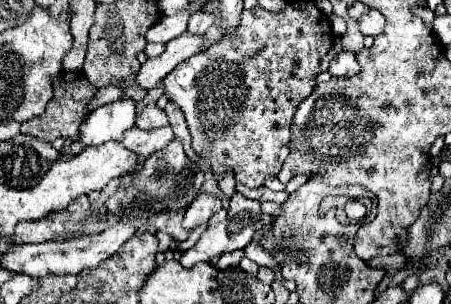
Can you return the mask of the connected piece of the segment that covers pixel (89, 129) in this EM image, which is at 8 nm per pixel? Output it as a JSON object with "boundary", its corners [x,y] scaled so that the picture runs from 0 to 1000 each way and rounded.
{"boundary":[[[257,329],[222,349],[200,368],[200,388],[177,408],[177,461],[191,480],[217,480],[239,461],[271,461],[271,441],[297,414],[297,388],[297,329]]]}

